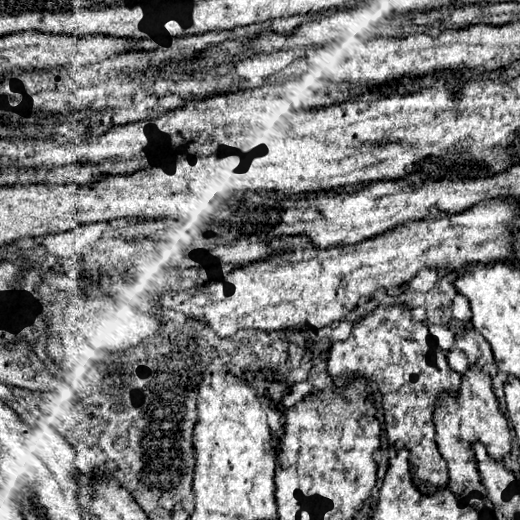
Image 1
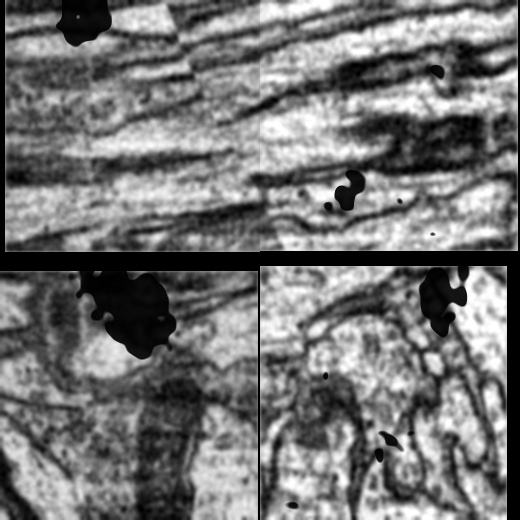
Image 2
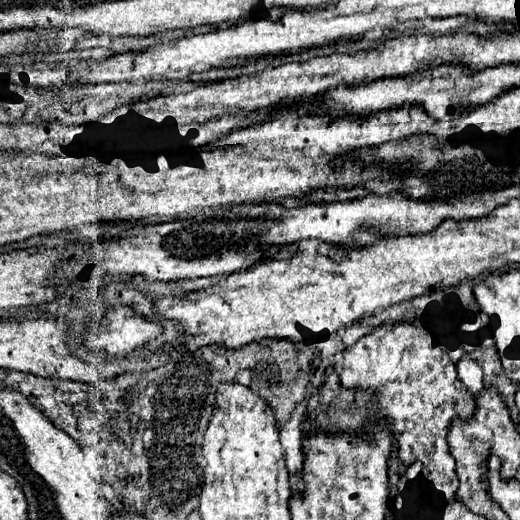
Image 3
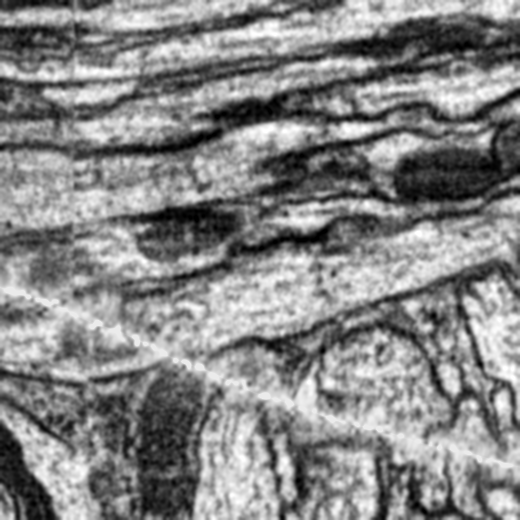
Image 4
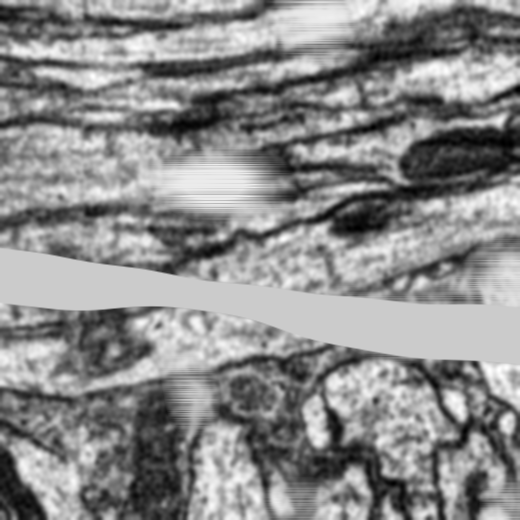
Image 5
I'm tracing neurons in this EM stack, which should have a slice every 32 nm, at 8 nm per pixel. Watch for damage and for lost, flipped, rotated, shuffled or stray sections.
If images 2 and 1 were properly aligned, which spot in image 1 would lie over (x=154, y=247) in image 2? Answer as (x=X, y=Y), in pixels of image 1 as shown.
(x=140, y=251)

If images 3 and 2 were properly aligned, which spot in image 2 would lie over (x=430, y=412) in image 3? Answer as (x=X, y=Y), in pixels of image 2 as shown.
(x=395, y=405)

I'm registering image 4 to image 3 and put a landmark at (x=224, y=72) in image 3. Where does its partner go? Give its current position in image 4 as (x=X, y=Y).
(x=233, y=69)

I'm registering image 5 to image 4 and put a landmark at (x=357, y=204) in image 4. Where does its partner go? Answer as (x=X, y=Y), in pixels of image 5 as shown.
(x=366, y=189)

